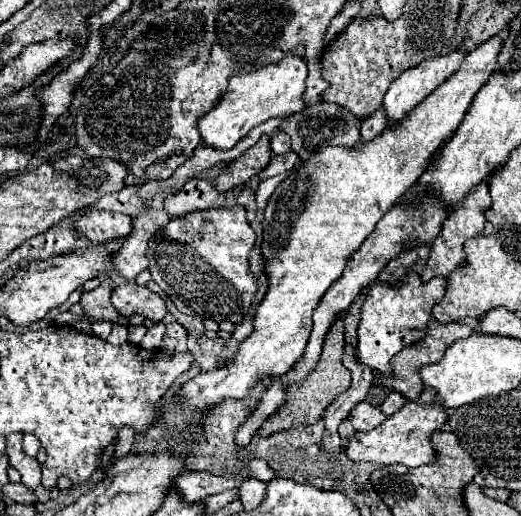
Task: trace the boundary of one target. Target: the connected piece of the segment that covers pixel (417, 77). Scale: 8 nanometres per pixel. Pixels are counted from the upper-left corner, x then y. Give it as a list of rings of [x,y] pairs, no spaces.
[[[463,46],[451,50],[449,54],[441,54],[439,58],[429,58],[427,62],[421,62],[419,66],[411,68],[411,70],[405,70],[393,84],[391,88],[387,90],[385,94],[385,100],[383,100],[383,108],[387,112],[387,118],[389,118],[389,124],[393,122],[399,122],[405,118],[407,112],[411,112],[411,108],[415,108],[421,100],[425,100],[439,84],[443,84],[463,62],[463,58],[467,56],[467,50]]]

